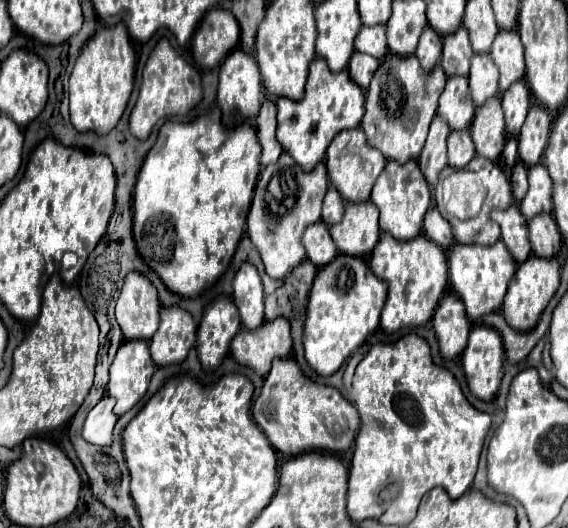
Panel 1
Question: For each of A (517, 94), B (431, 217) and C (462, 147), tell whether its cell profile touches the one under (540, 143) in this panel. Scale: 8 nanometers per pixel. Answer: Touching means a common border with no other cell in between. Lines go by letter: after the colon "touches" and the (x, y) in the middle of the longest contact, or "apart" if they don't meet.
A: touches (524, 119)
B: apart
C: apart

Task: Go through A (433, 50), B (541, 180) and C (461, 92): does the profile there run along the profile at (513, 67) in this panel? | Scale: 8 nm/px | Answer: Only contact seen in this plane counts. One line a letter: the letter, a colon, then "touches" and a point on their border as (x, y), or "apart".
A: apart
B: apart
C: apart

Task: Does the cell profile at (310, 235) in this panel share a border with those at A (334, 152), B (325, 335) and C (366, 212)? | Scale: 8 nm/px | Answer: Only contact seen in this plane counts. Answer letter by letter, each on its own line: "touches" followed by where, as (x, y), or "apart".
A: apart
B: touches (330, 261)
C: touches (332, 239)

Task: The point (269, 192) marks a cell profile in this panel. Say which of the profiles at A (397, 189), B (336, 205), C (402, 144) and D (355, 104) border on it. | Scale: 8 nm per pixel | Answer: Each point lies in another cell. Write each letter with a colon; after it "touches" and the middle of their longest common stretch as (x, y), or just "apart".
A: apart
B: touches (323, 200)
C: apart
D: touches (299, 164)

